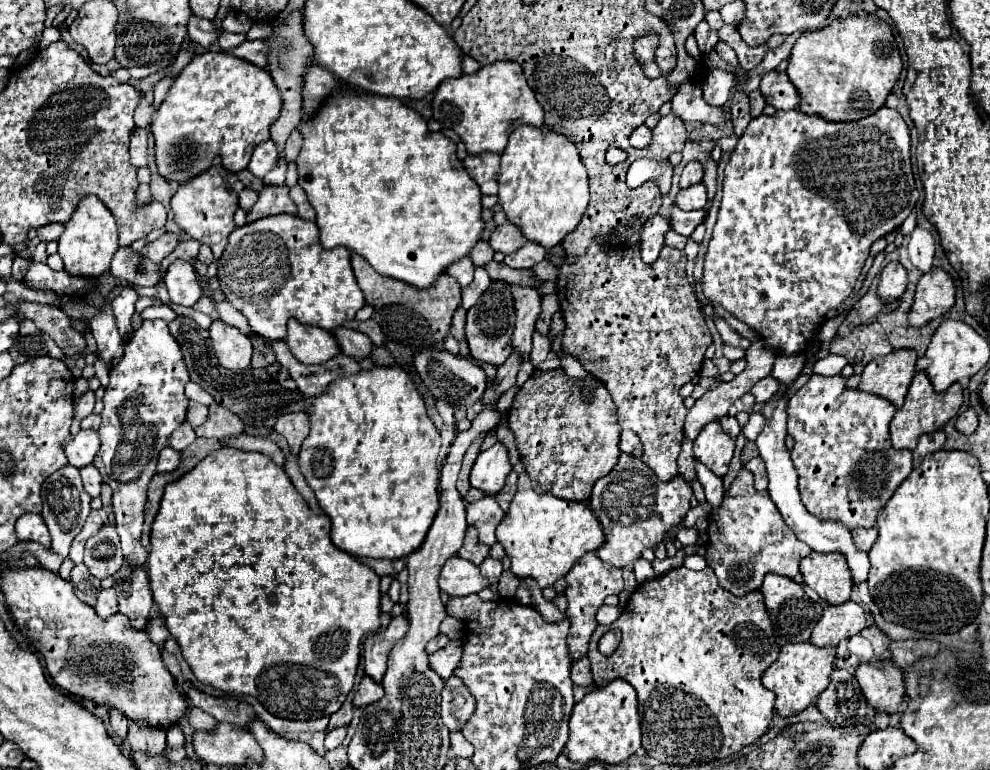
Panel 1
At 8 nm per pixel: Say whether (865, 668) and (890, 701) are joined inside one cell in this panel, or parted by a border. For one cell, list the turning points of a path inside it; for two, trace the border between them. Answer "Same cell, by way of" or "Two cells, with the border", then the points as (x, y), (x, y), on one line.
Same cell, by way of (878, 676), (889, 701)

